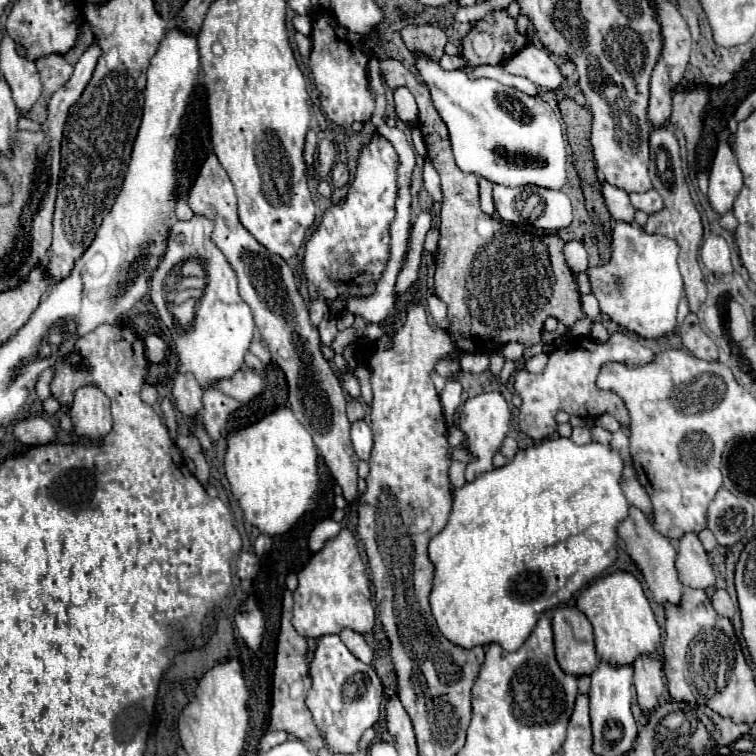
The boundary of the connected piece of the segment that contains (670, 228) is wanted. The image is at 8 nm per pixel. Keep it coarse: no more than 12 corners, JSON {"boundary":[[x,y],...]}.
{"boundary":[[653,130],[649,164],[665,208],[643,230],[677,240],[691,312],[707,298],[697,250],[701,216],[681,170],[679,142]]}

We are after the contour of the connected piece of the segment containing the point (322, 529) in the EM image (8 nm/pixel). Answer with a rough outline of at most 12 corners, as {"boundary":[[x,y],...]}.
{"boundary":[[323,520],[309,534],[309,548],[321,550],[341,526],[333,520]]}

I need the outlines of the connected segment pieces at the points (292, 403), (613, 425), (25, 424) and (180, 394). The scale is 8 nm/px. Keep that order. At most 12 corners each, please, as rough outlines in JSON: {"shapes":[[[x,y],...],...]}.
{"shapes":[[[209,152],[187,192],[343,498],[357,492],[341,380],[289,264],[239,222]],[[609,414],[595,420],[597,426],[603,426],[611,434],[621,430],[619,422]],[[41,416],[15,422],[13,436],[27,446],[51,442],[57,430]],[[173,374],[173,396],[185,418],[201,408],[193,374]]]}

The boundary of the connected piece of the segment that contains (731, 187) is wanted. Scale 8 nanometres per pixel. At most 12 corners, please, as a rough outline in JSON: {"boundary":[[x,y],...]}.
{"boundary":[[727,142],[709,174],[707,198],[727,214],[743,188],[743,174]]}

